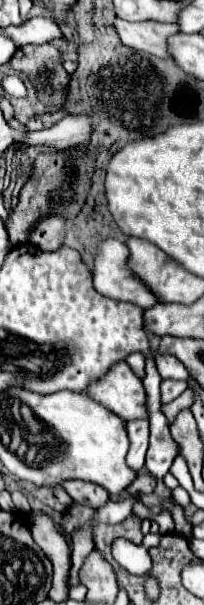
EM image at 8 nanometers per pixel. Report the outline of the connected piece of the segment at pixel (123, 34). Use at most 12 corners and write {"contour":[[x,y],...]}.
{"contour":[[125,22],[115,28],[125,46],[171,58],[167,38],[177,24]]}

